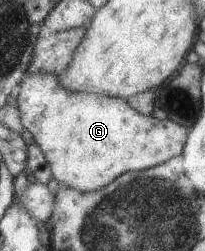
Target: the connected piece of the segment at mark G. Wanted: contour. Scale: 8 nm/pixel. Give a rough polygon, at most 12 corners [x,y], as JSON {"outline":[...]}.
{"outline":[[27,71],[18,109],[52,177],[92,192],[189,129]]}

